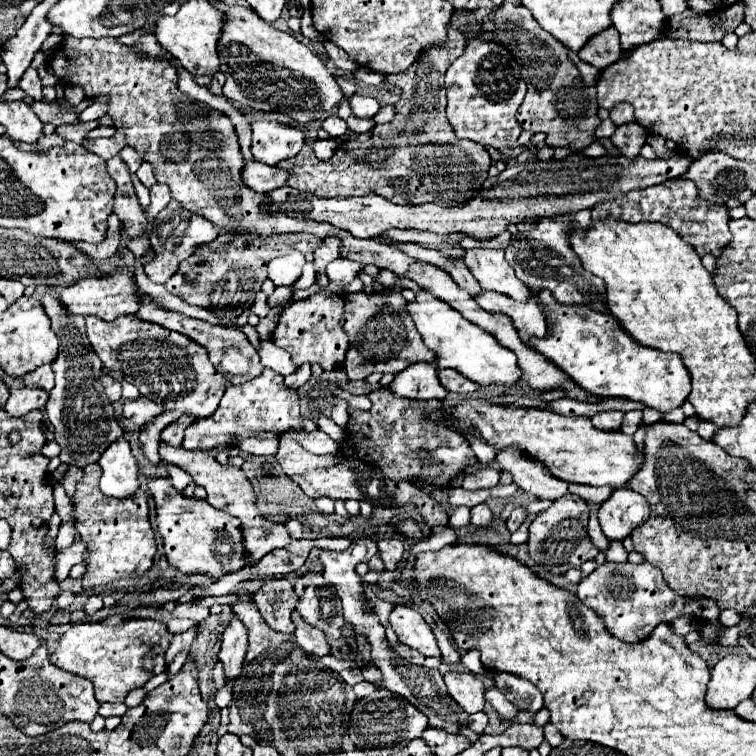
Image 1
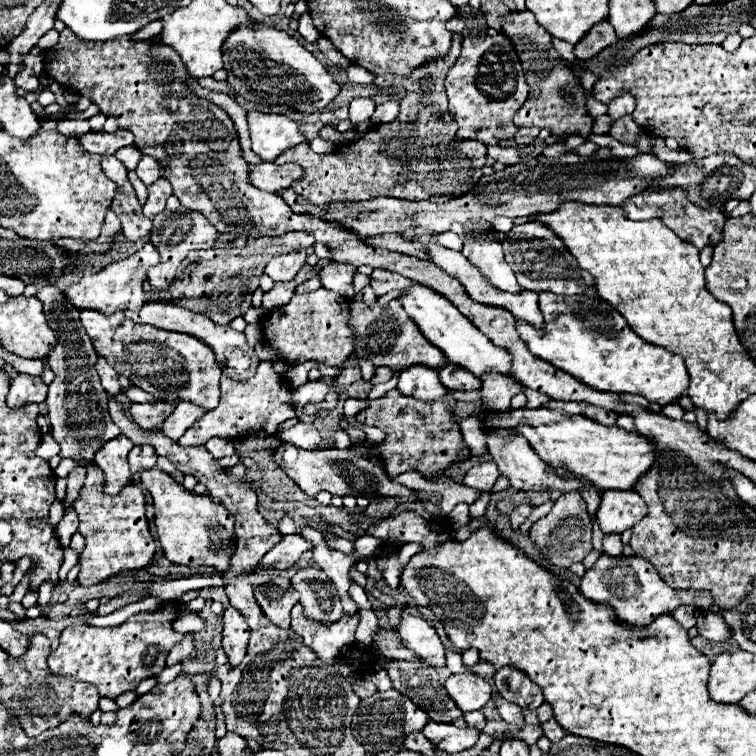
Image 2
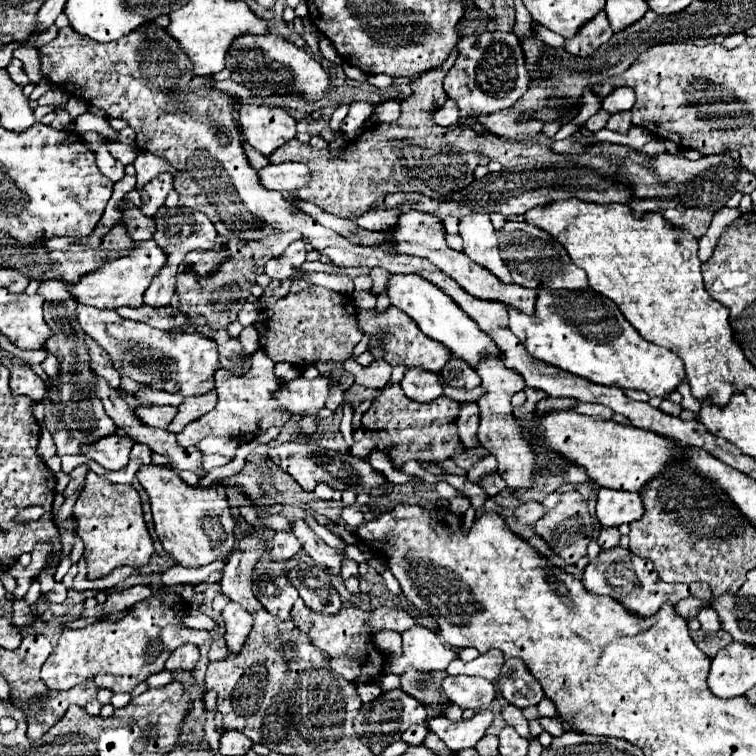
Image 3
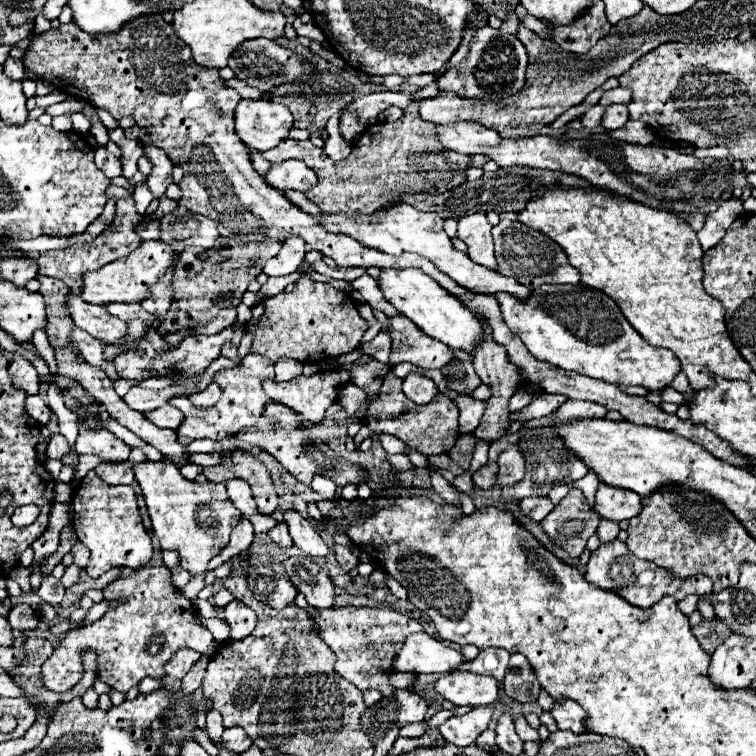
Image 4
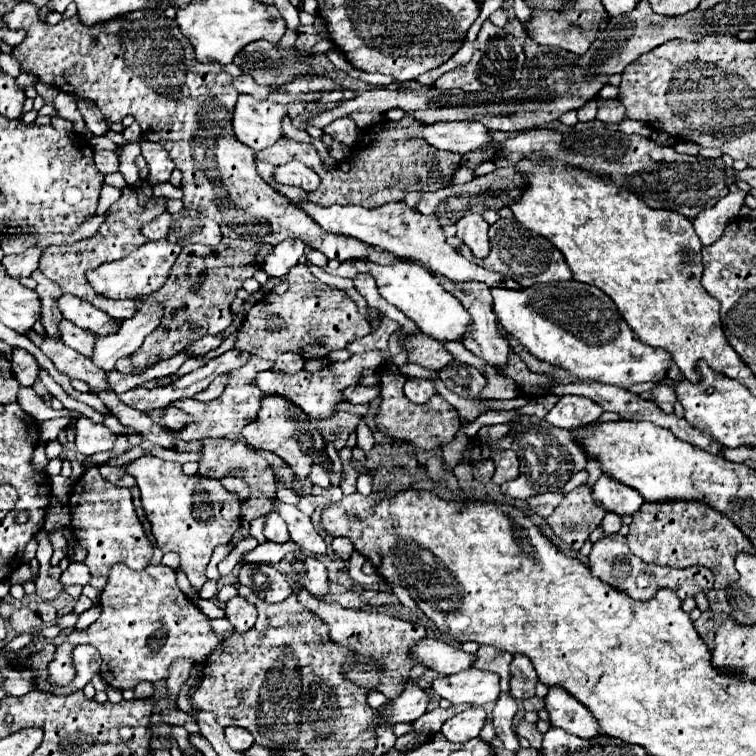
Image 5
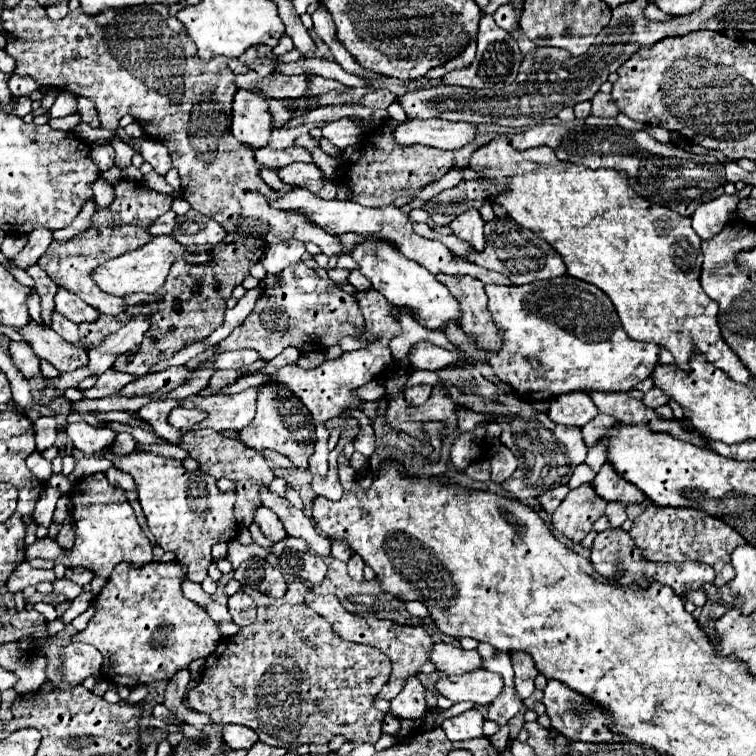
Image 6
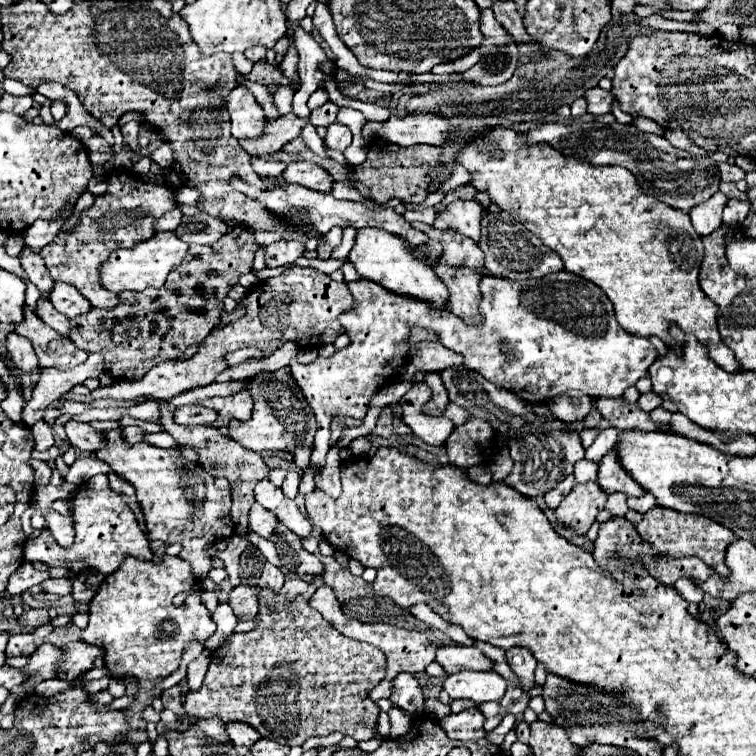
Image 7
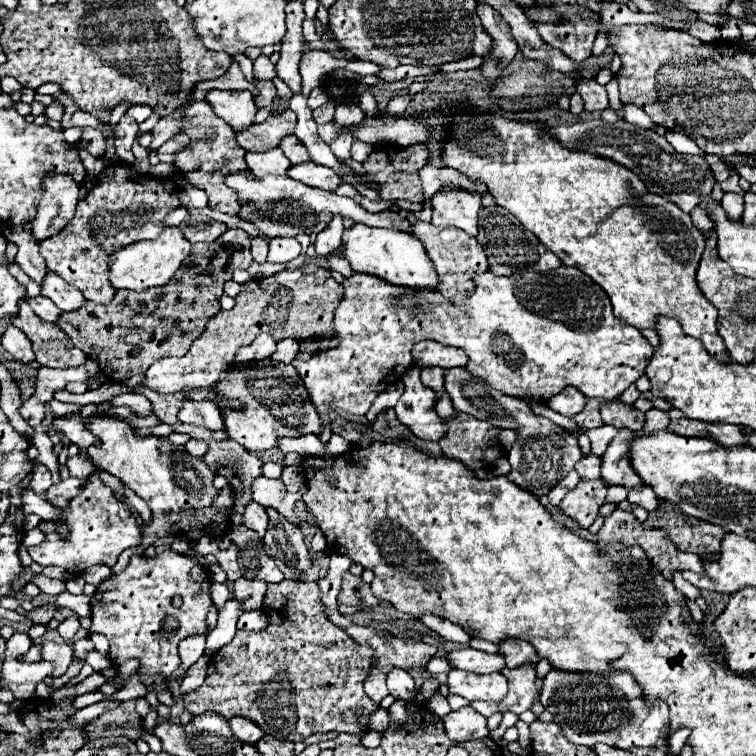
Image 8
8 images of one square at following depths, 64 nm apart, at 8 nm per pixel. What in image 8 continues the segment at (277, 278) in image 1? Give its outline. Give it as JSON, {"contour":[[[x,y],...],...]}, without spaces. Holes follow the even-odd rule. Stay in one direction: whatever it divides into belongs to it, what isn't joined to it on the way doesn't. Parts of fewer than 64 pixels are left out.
{"contour":[[[272,238],[268,262],[290,262],[298,258],[302,252],[300,242],[296,238]]]}

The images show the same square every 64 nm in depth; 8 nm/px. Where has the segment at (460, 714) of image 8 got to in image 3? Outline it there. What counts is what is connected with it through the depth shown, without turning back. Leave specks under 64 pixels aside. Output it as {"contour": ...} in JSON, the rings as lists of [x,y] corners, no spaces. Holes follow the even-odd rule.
{"contour":[[[482,710],[470,720],[452,722],[446,716],[438,716],[426,722],[428,732],[434,732],[452,752],[474,748],[476,742],[484,736],[486,728],[492,724],[492,712]]]}

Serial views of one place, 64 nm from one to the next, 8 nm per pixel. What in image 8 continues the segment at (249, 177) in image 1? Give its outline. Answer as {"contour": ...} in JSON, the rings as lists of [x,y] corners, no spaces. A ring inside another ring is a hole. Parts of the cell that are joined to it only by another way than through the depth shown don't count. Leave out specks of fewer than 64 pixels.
{"contour":[[[304,162],[304,164],[290,166],[286,176],[294,178],[306,186],[322,188],[322,190],[336,190],[336,186],[342,182],[342,178],[332,168],[320,166],[316,162]]]}

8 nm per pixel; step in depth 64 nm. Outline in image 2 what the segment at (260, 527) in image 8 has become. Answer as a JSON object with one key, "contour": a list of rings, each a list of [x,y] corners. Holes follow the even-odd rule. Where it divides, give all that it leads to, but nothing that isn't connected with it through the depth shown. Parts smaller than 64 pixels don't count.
{"contour":[[[290,534],[290,536],[284,536],[282,542],[278,542],[266,556],[264,560],[260,560],[262,566],[256,566],[256,568],[276,568],[276,570],[286,570],[290,566],[294,566],[300,556],[304,552],[312,550],[312,544],[308,544],[308,540],[304,540],[302,536],[298,534]]]}

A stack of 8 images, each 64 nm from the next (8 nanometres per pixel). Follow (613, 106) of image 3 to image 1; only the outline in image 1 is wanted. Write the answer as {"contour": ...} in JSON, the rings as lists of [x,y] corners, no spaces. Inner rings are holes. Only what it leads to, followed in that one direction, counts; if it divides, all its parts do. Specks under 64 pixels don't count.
{"contour":[[[618,104],[610,110],[610,120],[620,126],[620,124],[628,124],[628,122],[636,122],[634,118],[634,108],[630,104]]]}

